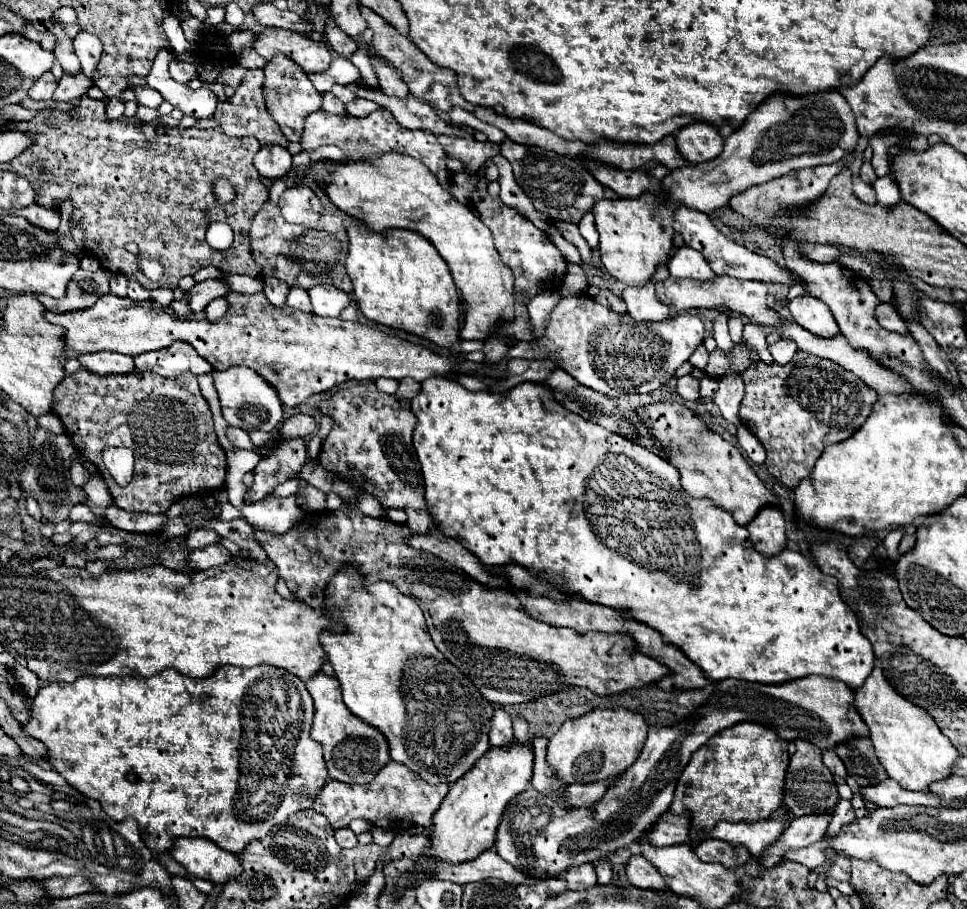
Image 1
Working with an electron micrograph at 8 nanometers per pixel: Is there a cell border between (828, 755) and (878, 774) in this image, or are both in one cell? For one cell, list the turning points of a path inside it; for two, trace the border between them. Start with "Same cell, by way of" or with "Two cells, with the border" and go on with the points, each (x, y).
Two cells, with the border (835, 751), (837, 753), (837, 756), (839, 756), (839, 758), (841, 758), (841, 760), (843, 761), (843, 764), (845, 765), (848, 775)

